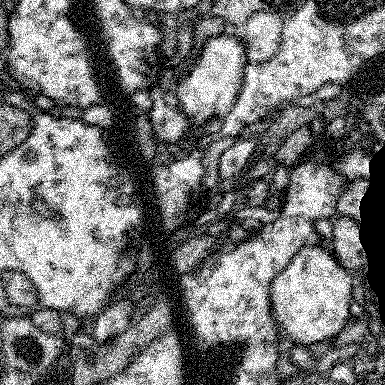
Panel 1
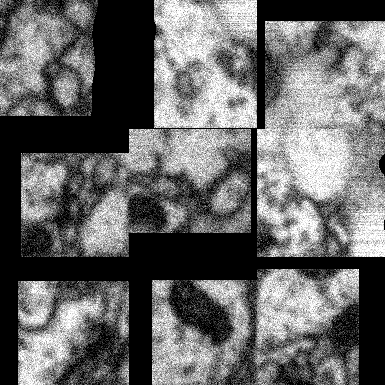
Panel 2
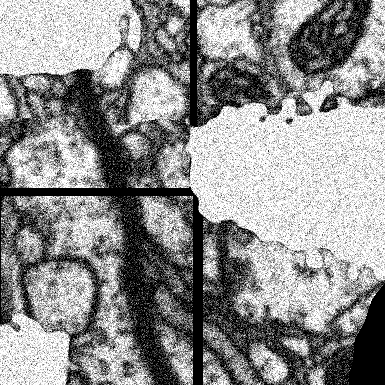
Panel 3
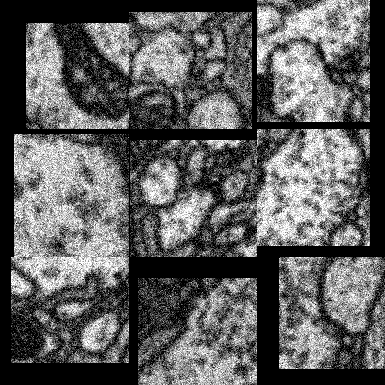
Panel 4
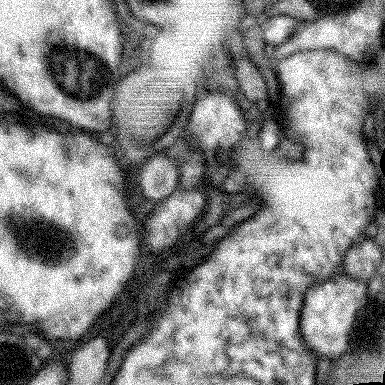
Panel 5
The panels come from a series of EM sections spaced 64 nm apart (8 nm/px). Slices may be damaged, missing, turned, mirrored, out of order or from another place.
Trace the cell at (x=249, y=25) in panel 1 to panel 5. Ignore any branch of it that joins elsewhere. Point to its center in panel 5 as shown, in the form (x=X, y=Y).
(x=277, y=30)

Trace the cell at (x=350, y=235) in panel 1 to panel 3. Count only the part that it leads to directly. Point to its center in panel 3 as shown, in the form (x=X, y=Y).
(x=26, y=243)

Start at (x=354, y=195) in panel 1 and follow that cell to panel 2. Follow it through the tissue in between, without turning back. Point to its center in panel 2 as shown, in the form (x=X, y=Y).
(x=80, y=58)

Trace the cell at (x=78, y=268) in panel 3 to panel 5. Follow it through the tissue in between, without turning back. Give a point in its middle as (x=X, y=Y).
(x=330, y=312)

